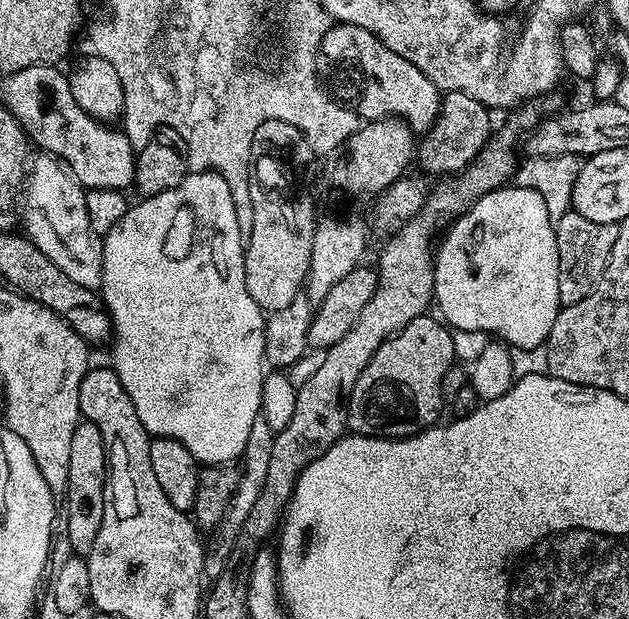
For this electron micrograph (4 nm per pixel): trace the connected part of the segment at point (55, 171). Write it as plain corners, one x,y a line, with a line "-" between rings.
39,154
36,160
34,157
33,167
25,180
25,200
26,196
27,205
21,208
21,224
27,227
27,239
34,242
53,266
65,270
73,282
86,288
102,289
103,242
89,222
89,210
85,210
87,192
83,185
77,183
55,157

